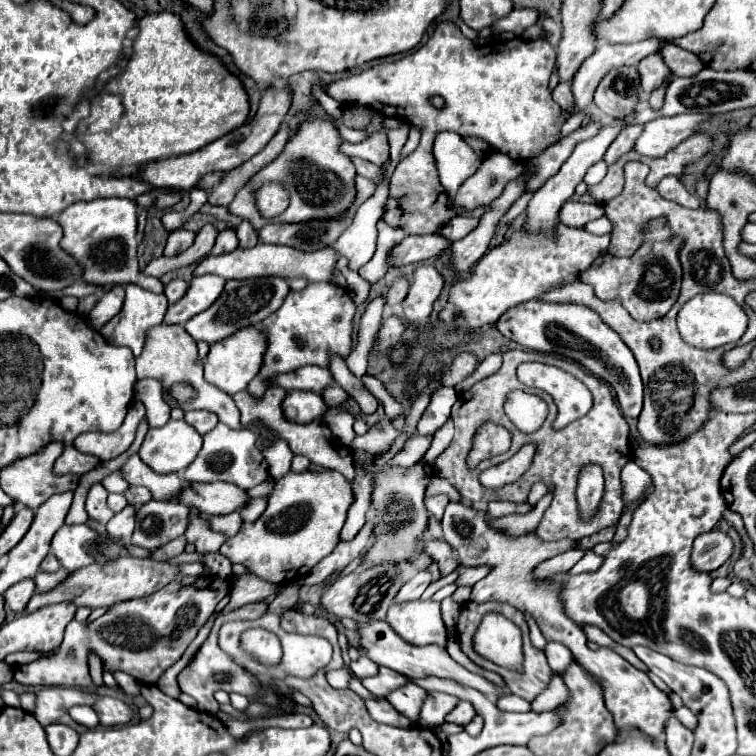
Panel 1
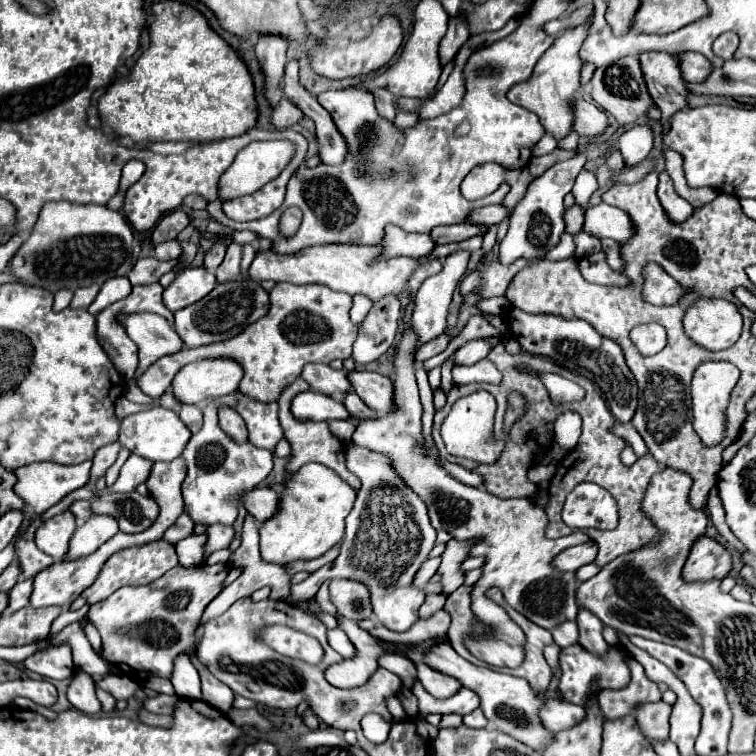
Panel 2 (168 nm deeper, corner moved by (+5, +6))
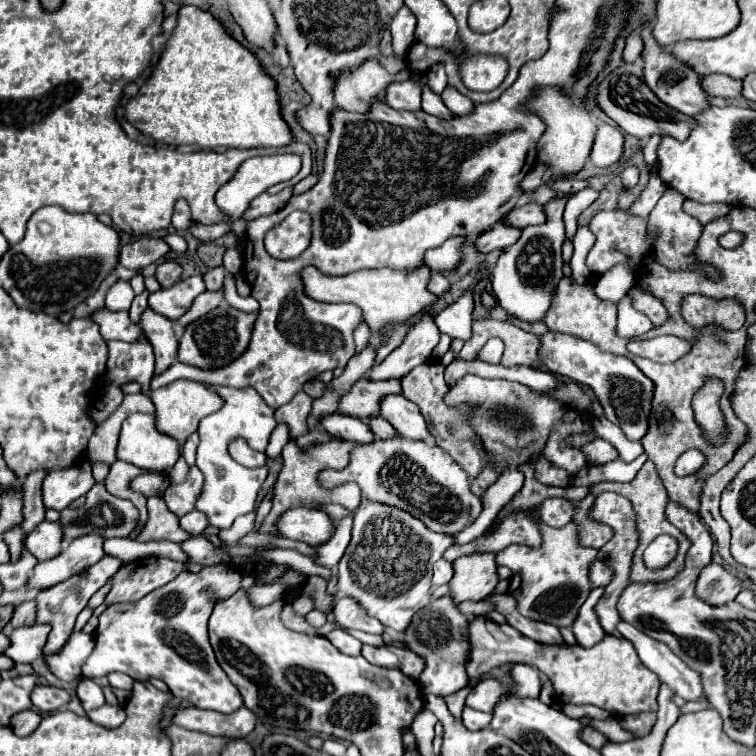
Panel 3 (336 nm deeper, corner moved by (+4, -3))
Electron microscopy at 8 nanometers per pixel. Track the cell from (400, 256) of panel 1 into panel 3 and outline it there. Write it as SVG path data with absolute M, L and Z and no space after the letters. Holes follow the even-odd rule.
M496 225L494 229L482 233L476 239L476 249L484 255L488 255L494 249L506 249L510 245L514 245L522 235L522 229L512 227L512 225Z

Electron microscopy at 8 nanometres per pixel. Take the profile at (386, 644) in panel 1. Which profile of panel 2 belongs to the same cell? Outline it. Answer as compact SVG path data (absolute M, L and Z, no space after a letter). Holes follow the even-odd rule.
M449 644L431 646L423 654L423 664L433 668L435 672L441 672L445 676L459 680L461 686L473 690L481 698L481 710L485 712L485 718L489 720L489 724L495 726L495 730L517 738L519 742L531 746L533 750L543 748L543 744L547 744L547 740L551 740L553 732L545 730L539 720L539 708L543 706L543 702L537 698L537 694L531 690L531 686L527 686L527 680L489 670L485 666L471 664L471 662L463 660Z

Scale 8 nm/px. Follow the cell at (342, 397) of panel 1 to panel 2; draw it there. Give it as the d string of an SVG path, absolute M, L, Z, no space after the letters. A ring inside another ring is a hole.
M347 392L347 394L343 396L343 404L345 404L347 412L349 412L353 418L361 418L361 420L373 418L373 410L369 410L369 408L359 400L359 396L357 396L355 392Z

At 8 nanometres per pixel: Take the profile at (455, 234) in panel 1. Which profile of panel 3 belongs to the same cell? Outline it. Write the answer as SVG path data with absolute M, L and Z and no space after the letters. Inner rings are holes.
M528 203L522 207L516 207L508 213L506 221L508 225L516 225L520 229L524 229L526 225L542 225L546 223L546 213L544 213L544 205L540 203Z

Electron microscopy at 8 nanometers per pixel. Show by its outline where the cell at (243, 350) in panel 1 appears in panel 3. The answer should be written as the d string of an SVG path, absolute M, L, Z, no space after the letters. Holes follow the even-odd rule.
M184 379L174 381L174 383L166 385L166 387L150 391L150 401L156 407L156 411L154 411L154 417L156 417L154 425L156 425L156 429L160 433L164 433L164 435L168 435L168 437L178 441L180 457L169 473L169 478L172 483L181 483L186 479L189 471L188 464L181 456L182 445L198 429L200 419L210 415L210 413L214 413L216 409L220 409L222 401L220 401L220 397L216 393L210 393L202 383L198 383L198 381L184 381Z

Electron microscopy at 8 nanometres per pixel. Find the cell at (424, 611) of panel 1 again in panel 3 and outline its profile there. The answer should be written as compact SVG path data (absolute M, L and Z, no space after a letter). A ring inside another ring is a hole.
M362 501L354 513L352 541L338 565L338 593L340 597L356 599L370 617L402 633L410 625L412 615L428 605L432 565L450 545L454 545L454 537L428 531L410 513Z

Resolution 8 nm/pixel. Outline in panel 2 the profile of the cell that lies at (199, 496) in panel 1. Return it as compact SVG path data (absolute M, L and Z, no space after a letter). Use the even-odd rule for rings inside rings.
M253 488L239 496L239 502L245 506L245 510L257 518L257 522L263 522L275 514L277 508L277 494L271 488Z

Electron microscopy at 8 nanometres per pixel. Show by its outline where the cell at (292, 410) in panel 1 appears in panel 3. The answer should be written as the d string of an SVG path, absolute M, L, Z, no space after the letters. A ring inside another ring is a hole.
M334 413L334 415L322 417L320 425L332 437L338 437L338 439L344 439L344 441L352 441L352 443L358 443L358 445L376 441L376 435L368 429L368 425L364 421L348 417L348 415Z

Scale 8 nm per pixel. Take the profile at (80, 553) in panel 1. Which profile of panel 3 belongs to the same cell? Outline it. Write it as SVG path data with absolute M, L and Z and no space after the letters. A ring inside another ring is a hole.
M42 521L32 533L26 535L24 547L26 547L38 561L46 561L46 559L50 559L50 557L56 557L56 553L62 551L60 523Z

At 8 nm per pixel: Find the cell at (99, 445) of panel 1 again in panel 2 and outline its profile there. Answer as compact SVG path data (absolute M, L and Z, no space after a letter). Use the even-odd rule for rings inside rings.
M91 460L83 462L83 464L75 464L75 466L63 466L63 464L55 464L55 462L37 462L37 464L29 464L23 468L13 470L13 474L17 476L17 484L15 484L15 494L25 502L24 510L30 514L33 512L45 512L49 510L53 504L57 504L61 498L65 498L69 492L83 488L89 480L89 470L91 470Z

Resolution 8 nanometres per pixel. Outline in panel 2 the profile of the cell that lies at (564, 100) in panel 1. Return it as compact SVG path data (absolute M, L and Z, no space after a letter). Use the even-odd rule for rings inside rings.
M573 100L571 112L573 112L573 128L579 132L579 136L597 136L607 126L605 112L591 102Z

